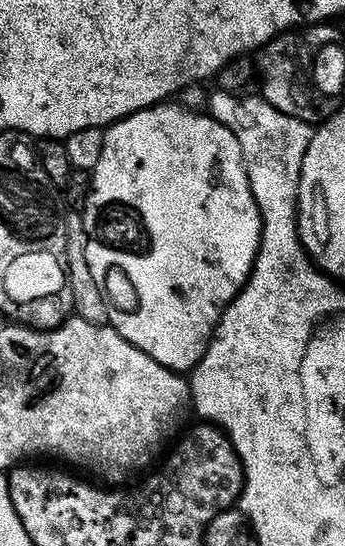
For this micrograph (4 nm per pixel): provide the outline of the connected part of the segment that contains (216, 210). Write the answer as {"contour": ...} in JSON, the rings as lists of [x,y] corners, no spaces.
{"contour":[[[158,103],[140,109],[105,129],[103,152],[91,170],[87,196],[83,209],[97,209],[97,205],[105,205],[113,197],[133,201],[145,213],[149,229],[153,229],[153,253],[140,259],[125,257],[125,261],[117,261],[117,265],[125,265],[129,281],[137,285],[141,304],[110,308],[108,324],[163,367],[192,370],[205,353],[221,313],[233,302],[253,270],[263,236],[261,209],[251,191],[239,139],[208,112],[184,109],[179,103]]]}

